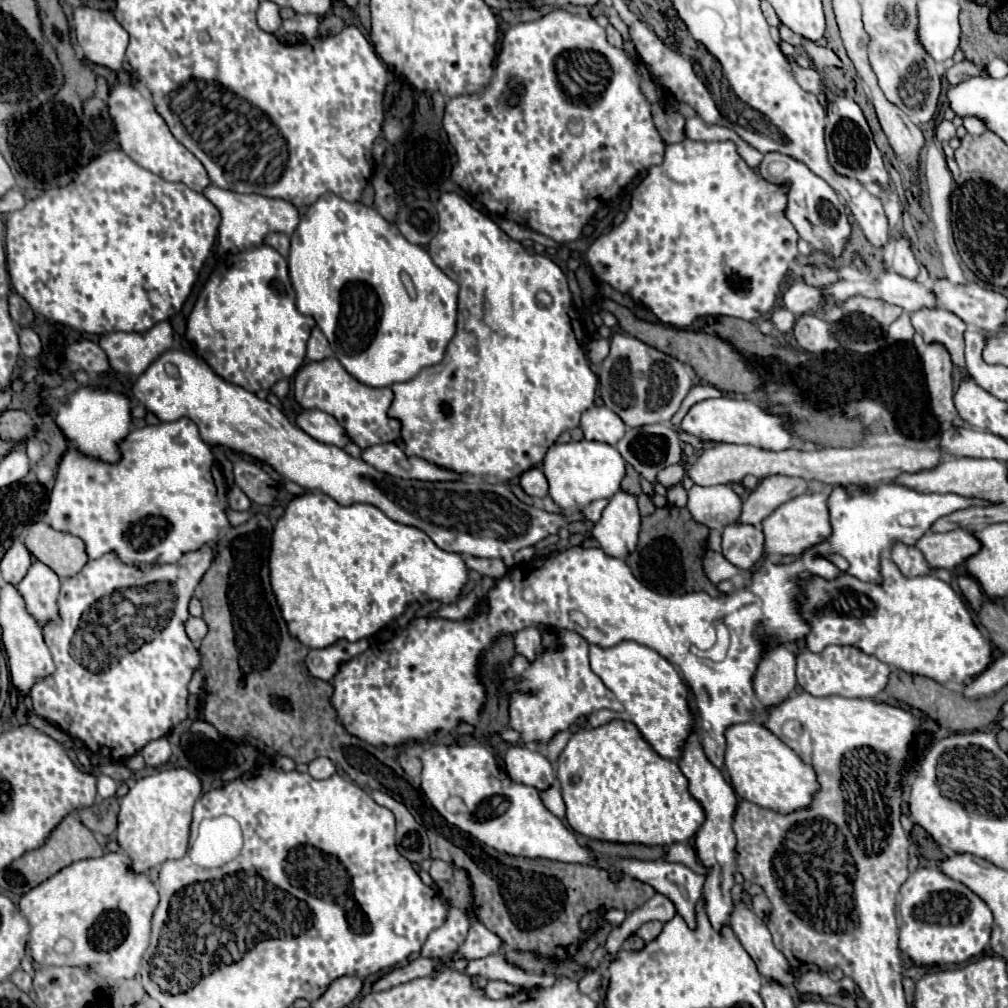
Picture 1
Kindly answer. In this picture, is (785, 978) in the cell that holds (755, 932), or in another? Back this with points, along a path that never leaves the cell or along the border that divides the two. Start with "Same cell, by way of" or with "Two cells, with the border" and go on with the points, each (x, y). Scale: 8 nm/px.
Same cell, by way of (771, 955)

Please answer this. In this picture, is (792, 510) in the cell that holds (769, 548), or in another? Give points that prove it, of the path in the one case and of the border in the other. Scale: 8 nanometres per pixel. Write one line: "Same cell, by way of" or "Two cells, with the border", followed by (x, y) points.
Same cell, by way of (789, 531)

